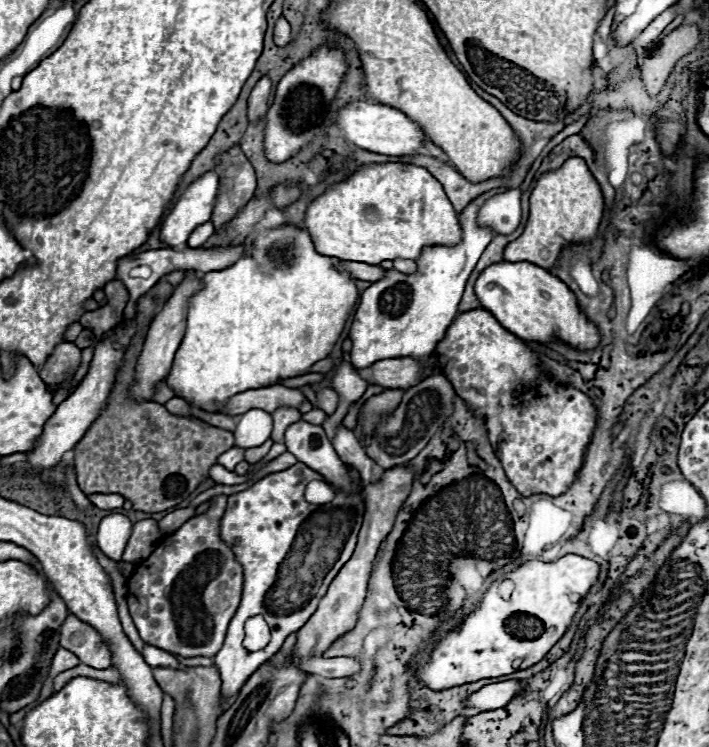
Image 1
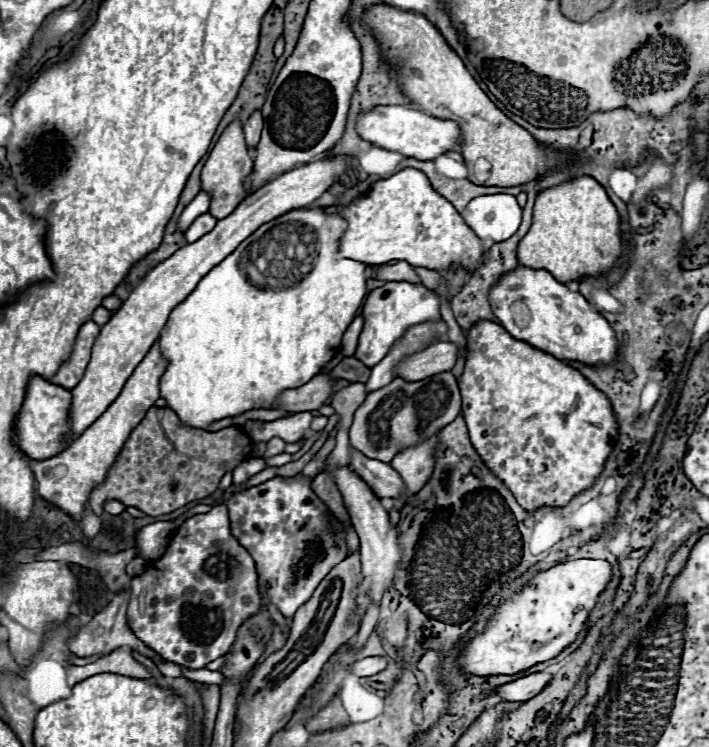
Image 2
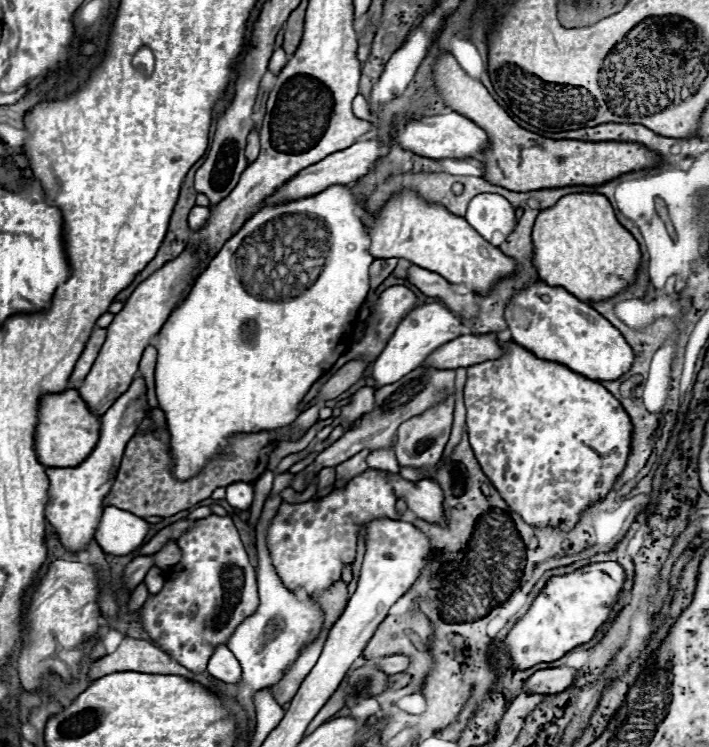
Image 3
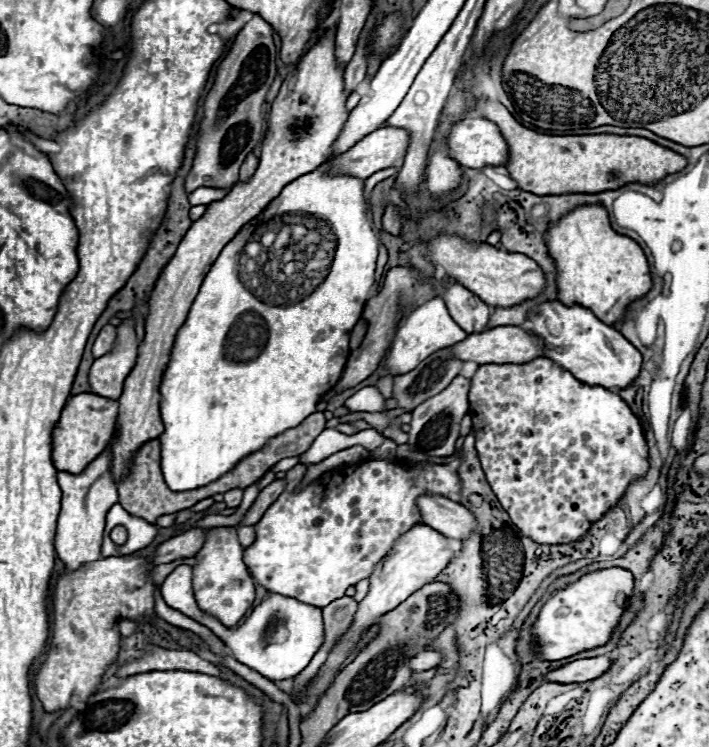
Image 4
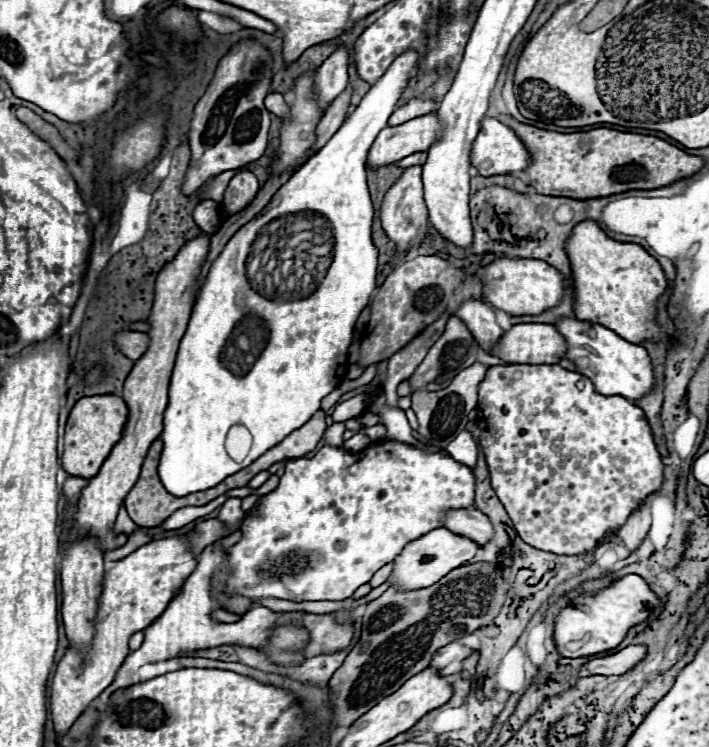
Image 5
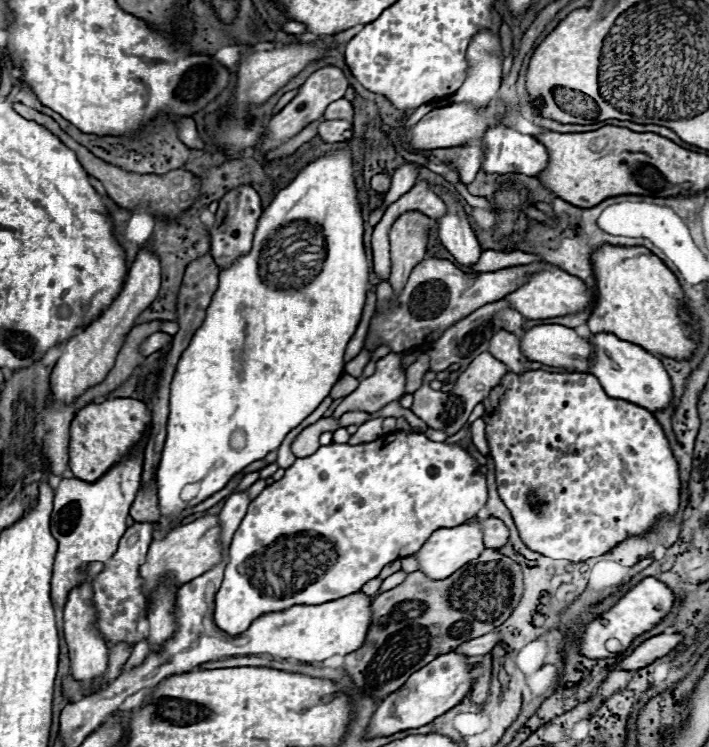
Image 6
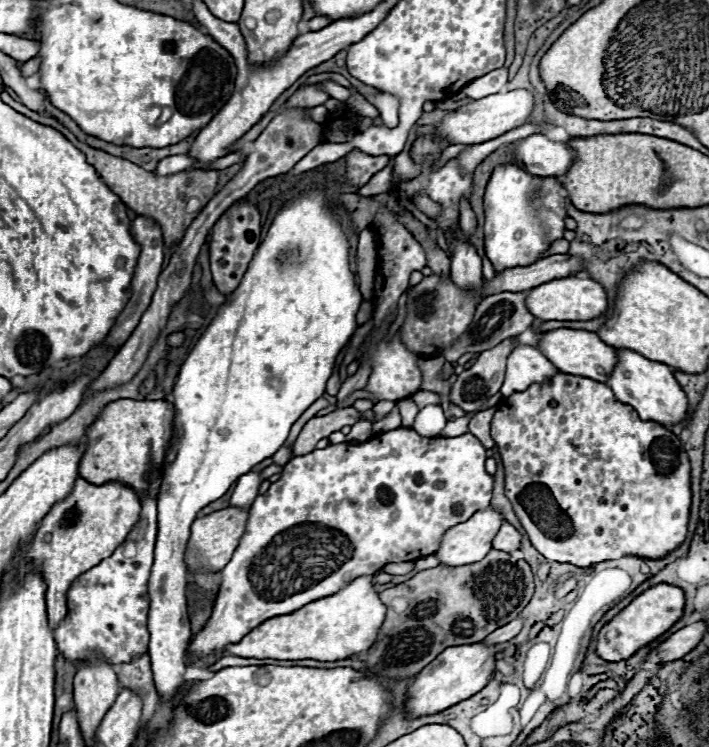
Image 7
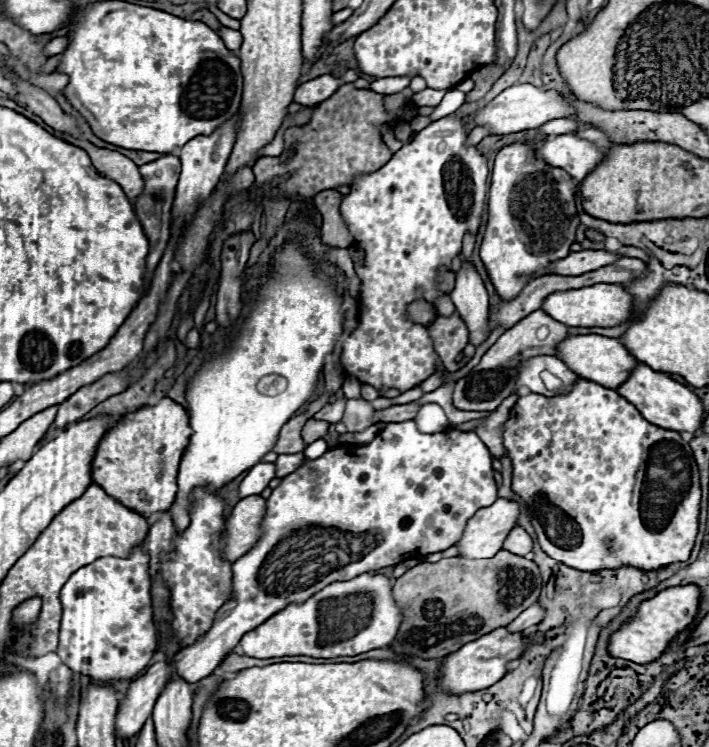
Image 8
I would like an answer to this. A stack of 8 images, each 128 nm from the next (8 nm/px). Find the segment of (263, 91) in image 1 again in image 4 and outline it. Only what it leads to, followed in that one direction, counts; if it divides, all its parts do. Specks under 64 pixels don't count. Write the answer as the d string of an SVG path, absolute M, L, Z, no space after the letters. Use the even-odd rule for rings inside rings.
M250 154L250 156L244 160L242 168L240 168L240 178L238 178L238 182L250 180L250 178L254 176L256 168L258 168L258 158L256 158L256 154Z

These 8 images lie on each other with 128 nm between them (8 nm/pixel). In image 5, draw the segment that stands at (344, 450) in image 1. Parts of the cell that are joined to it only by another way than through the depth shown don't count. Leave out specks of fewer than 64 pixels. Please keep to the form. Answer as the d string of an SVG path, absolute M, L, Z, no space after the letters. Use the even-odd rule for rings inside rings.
M450 510L444 526L454 534L466 536L478 544L486 544L494 536L494 526L480 510Z

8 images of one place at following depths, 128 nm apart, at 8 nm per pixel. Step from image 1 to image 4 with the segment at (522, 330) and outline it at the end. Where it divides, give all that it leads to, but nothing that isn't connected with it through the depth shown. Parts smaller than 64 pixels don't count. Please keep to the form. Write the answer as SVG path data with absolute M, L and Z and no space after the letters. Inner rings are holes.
M544 302L530 314L528 328L536 336L544 338L546 358L572 372L584 384L624 390L642 370L642 354L616 328L600 322L586 308L566 306L562 302Z

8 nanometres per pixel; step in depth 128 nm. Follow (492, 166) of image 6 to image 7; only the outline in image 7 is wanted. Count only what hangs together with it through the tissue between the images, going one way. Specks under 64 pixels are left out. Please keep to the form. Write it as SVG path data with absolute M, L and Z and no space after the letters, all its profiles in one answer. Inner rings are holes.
M534 134L516 142L514 160L536 176L564 176L574 164L576 152L568 142L554 142L544 134Z

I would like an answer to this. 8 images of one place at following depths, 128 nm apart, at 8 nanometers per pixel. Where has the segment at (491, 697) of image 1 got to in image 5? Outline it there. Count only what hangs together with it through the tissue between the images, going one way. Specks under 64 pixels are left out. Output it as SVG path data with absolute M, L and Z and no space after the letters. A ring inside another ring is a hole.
M626 646L624 650L604 656L604 658L596 658L590 660L582 670L580 676L594 676L594 674L604 674L604 676L618 676L618 674L626 674L628 670L632 670L638 662L644 660L648 648L646 646Z

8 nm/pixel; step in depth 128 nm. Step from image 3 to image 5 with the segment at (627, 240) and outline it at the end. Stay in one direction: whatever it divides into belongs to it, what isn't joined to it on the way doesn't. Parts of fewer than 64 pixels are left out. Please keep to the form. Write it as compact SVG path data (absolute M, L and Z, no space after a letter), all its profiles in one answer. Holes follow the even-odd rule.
M584 220L574 228L566 250L574 272L574 312L578 320L602 324L632 344L664 338L662 326L656 322L656 304L666 292L668 280L656 258L638 244L608 238L592 220Z

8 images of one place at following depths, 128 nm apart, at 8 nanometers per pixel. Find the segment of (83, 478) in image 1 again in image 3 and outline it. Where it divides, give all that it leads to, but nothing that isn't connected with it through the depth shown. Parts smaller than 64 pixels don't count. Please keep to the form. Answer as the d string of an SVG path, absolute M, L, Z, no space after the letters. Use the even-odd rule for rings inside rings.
M160 408L152 410L154 430L138 432L126 446L122 466L118 470L116 482L110 494L104 498L104 506L116 506L120 510L128 510L140 518L148 516L174 516L176 512L188 510L194 504L210 498L216 488L234 484L234 482L254 482L258 480L270 462L272 452L278 448L280 442L298 442L300 438L292 438L278 432L258 432L258 434L238 434L232 438L230 446L210 462L196 478L178 482L170 474L170 434L166 428L164 412Z

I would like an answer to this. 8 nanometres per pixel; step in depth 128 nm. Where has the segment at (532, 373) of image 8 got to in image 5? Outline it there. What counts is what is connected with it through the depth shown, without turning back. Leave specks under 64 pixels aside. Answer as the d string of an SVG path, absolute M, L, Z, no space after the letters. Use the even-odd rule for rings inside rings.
M466 300L456 316L460 320L464 320L464 324L470 328L470 332L474 334L474 338L478 340L478 344L490 354L492 348L496 348L496 340L500 340L500 336L504 336L504 330L496 324L494 312L488 304L478 302L478 300Z

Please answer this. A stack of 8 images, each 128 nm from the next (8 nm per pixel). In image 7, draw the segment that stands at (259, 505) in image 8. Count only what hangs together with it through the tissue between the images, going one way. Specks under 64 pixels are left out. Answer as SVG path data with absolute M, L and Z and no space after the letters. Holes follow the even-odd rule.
M224 508L218 510L214 514L208 514L204 518L198 518L192 524L192 534L188 540L188 548L186 548L186 564L192 570L212 570L212 572L220 572L228 560L232 558L232 552L236 550L236 544L240 542L240 536L244 536L244 524L248 520L248 512L246 508Z

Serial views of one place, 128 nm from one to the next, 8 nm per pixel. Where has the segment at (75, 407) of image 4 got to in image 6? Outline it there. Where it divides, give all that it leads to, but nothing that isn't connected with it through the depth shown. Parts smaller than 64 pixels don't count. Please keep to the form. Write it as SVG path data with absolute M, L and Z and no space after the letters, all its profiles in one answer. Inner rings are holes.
M114 398L82 408L70 426L70 470L84 482L100 480L114 464L124 460L150 428L152 410L134 398Z

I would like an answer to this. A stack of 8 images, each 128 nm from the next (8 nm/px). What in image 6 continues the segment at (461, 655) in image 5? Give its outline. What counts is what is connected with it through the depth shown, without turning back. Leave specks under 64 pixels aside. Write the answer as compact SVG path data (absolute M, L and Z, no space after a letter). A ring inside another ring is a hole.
M490 632L488 636L480 636L476 640L470 640L470 642L464 642L460 648L456 648L454 652L458 654L464 654L464 656L484 656L488 652L492 652L492 648L496 644L502 642L502 636L500 632Z

